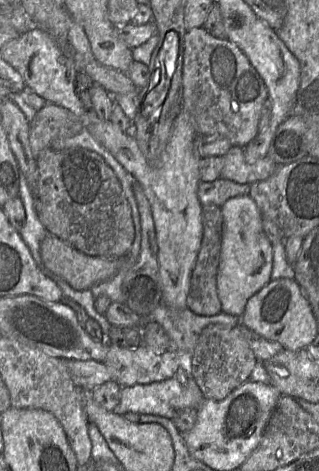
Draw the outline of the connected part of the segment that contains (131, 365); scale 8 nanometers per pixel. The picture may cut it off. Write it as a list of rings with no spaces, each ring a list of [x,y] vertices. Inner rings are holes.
[[[140,344],[135,348],[110,345],[102,363],[109,370],[112,380],[115,380],[121,387],[128,387],[136,384],[158,382],[175,376],[181,367],[181,355],[178,355],[173,348],[163,353],[156,353],[144,344]]]

